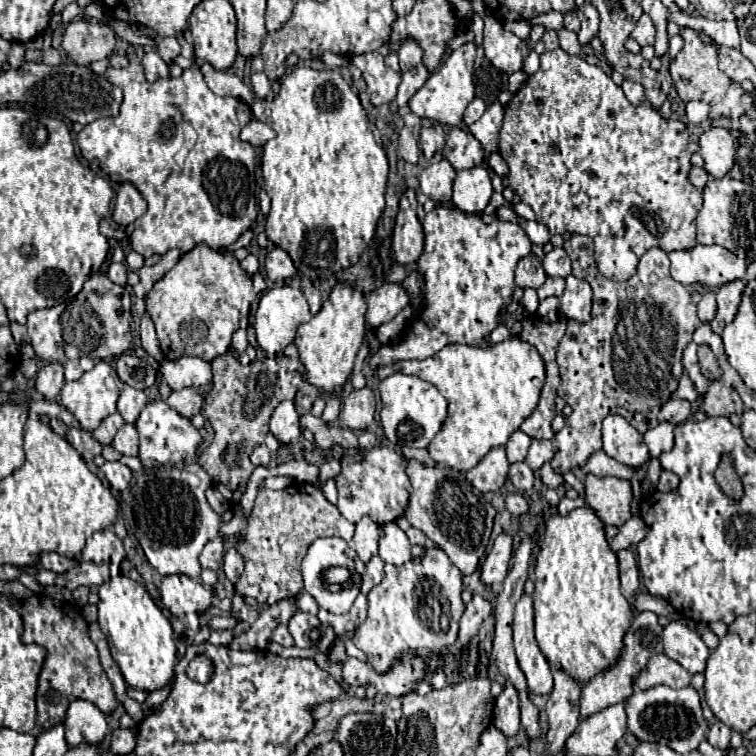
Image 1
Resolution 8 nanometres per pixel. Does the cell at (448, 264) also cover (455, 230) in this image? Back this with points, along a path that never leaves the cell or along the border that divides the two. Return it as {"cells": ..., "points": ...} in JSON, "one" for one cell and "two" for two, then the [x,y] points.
{"cells":"one","points":[[447,245]]}

